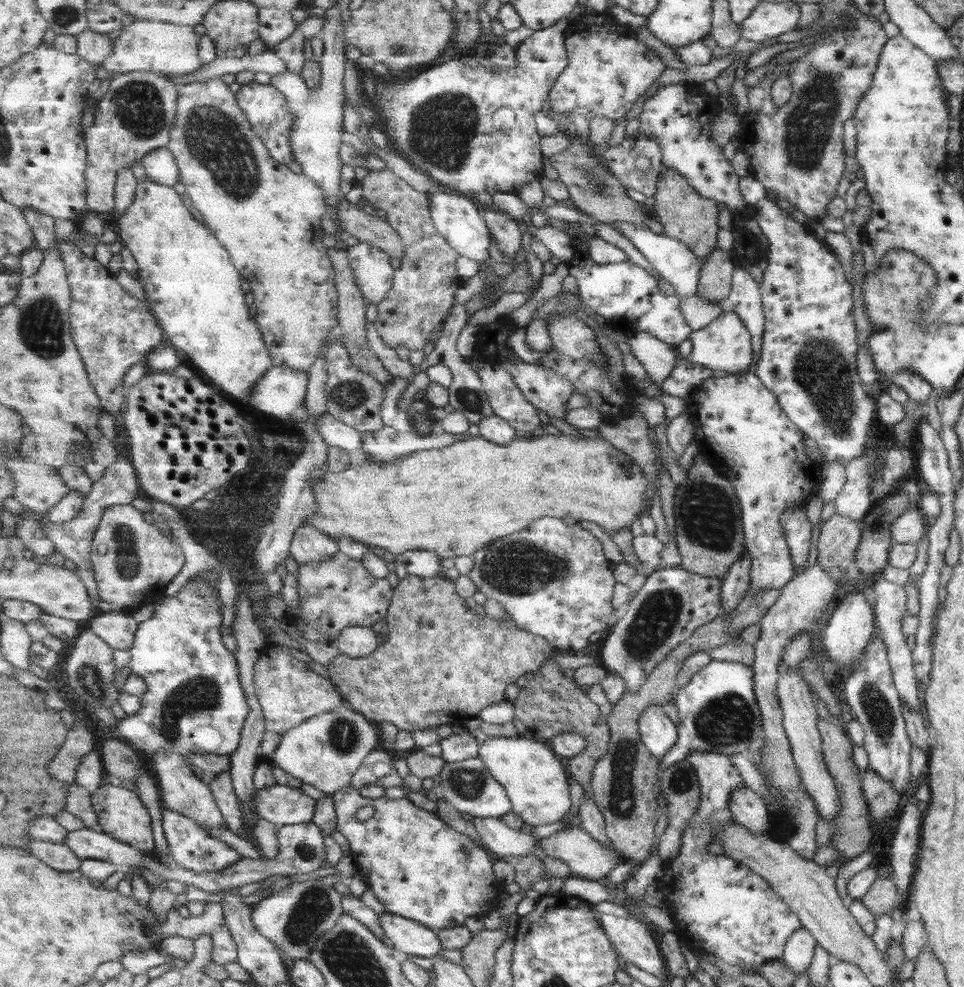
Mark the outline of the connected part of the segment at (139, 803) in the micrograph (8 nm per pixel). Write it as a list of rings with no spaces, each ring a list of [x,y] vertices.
[[[108,780],[101,788],[92,793],[92,803],[99,818],[98,829],[133,845],[144,853],[155,851],[156,840],[154,829],[151,826],[153,818],[149,814],[149,810],[145,808],[145,803],[137,791],[133,792]]]

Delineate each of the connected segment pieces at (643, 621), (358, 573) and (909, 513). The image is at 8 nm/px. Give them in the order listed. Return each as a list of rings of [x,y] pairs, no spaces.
[[[665,568],[665,570],[650,571],[650,574],[646,578],[645,584],[640,588],[637,594],[629,602],[629,607],[624,616],[612,627],[610,634],[603,643],[600,650],[601,664],[606,668],[608,673],[615,673],[619,677],[624,677],[627,681],[627,693],[637,693],[641,686],[647,681],[647,677],[655,671],[655,667],[659,666],[682,642],[685,642],[688,638],[691,638],[691,634],[694,633],[695,628],[702,624],[710,623],[717,615],[722,614],[719,602],[719,591],[720,591],[721,578],[702,577],[699,575],[693,575],[691,571],[681,568]]]
[[[337,551],[324,561],[299,565],[295,574],[299,581],[300,609],[297,618],[293,614],[290,623],[302,632],[305,639],[331,642],[342,636],[342,630],[350,626],[369,628],[388,616],[394,598],[394,589],[385,577],[377,578],[359,560]]]
[[[909,508],[901,513],[889,527],[890,540],[899,544],[917,544],[924,532],[926,525],[921,512]]]

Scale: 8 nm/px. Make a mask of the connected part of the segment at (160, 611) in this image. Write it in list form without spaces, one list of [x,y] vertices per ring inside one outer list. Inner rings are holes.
[[[197,576],[175,596],[165,596],[154,606],[152,617],[139,623],[135,644],[128,650],[132,673],[141,676],[148,687],[142,698],[143,708],[133,716],[119,719],[112,729],[113,735],[139,750],[148,760],[165,750],[186,757],[191,754],[232,755],[239,748],[251,707],[243,691],[236,653],[225,648],[223,634],[219,631],[223,618],[217,586]]]

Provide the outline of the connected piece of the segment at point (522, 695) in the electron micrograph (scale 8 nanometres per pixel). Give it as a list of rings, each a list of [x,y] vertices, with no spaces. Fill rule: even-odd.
[[[554,656],[544,662],[542,668],[533,675],[533,680],[527,681],[521,688],[514,701],[516,719],[526,725],[529,735],[542,741],[548,742],[555,736],[566,733],[579,734],[589,741],[582,755],[575,758],[563,757],[562,763],[569,766],[572,779],[582,785],[583,795],[594,799],[591,781],[598,761],[609,751],[610,726],[599,706],[587,696],[587,689],[575,683],[573,678],[565,678],[564,670],[556,664]]]

